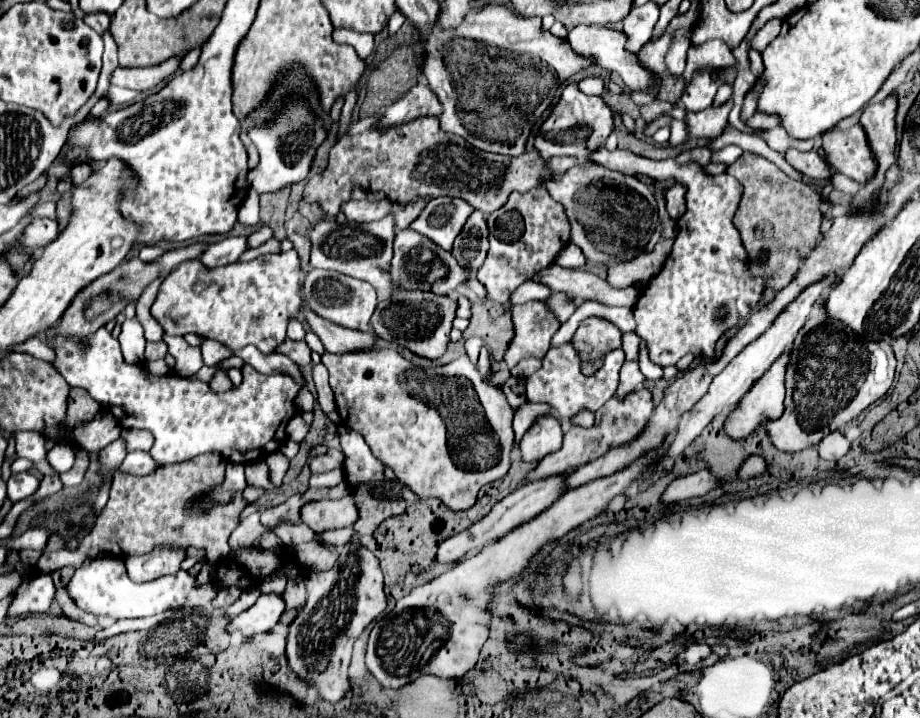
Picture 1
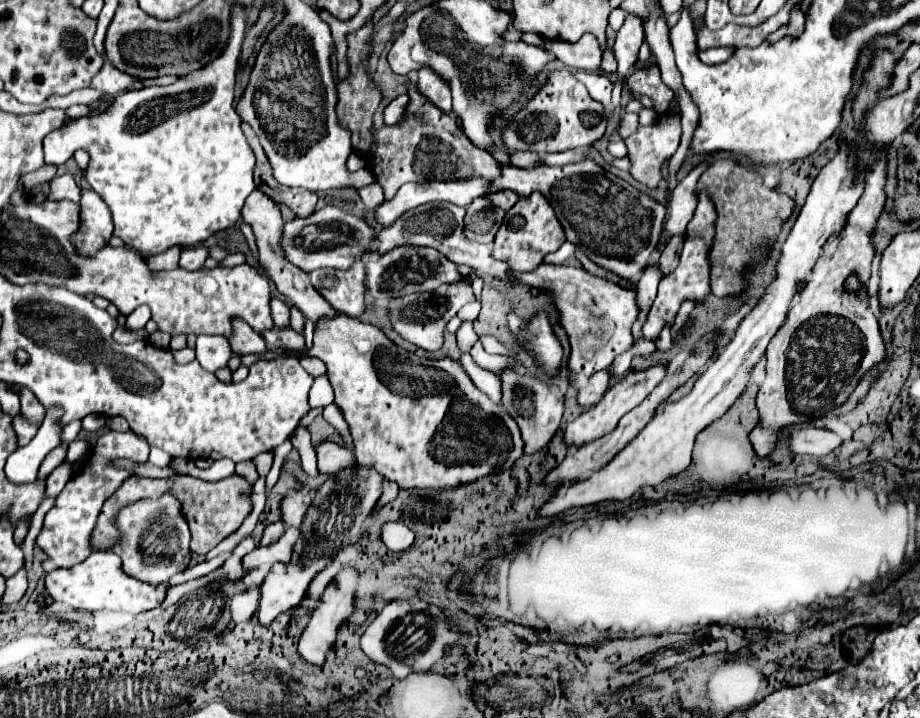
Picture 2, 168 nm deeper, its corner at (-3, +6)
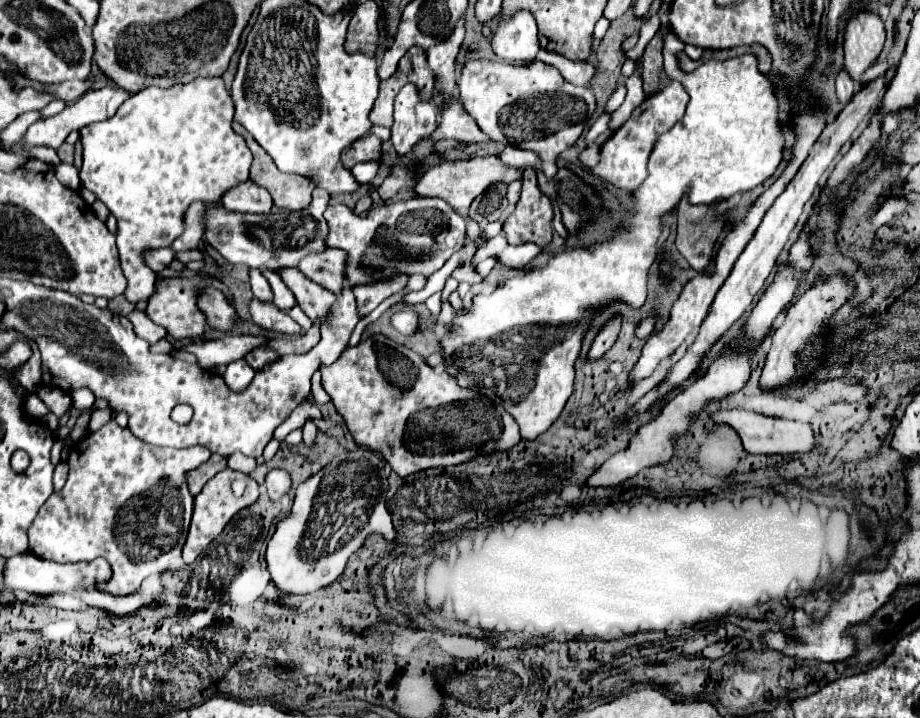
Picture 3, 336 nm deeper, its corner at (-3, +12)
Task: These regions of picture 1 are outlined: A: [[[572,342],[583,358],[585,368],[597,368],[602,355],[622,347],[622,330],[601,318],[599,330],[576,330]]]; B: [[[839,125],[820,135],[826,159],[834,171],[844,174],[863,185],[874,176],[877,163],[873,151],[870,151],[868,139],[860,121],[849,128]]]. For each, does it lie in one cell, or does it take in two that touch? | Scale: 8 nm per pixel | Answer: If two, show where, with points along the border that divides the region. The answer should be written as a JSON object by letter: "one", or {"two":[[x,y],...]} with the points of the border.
{"A":"one","B":"one"}

